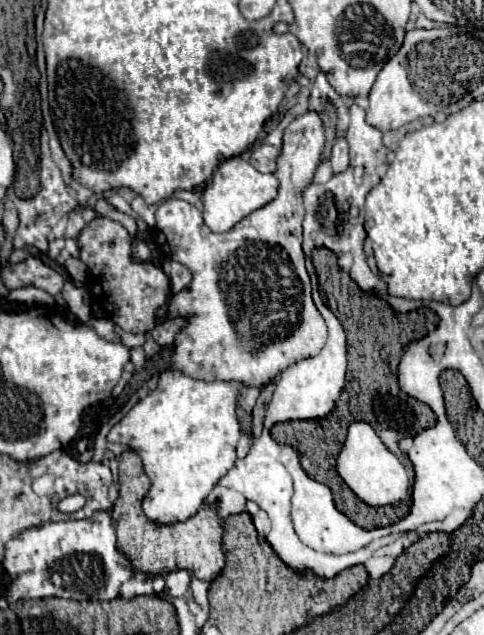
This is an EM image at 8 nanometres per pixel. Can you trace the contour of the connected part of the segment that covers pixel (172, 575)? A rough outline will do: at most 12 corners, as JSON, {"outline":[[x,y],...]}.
{"outline":[[174,569],[166,575],[166,593],[184,597],[190,573]]}

